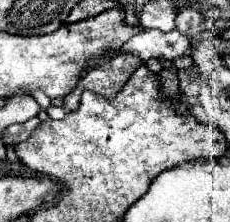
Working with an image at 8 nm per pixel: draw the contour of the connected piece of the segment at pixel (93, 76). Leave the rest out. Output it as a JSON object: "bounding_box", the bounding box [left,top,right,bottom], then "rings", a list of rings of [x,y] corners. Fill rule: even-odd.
{"bounding_box":[63,52,161,112],"rings":[[[125,52],[115,54],[111,60],[107,60],[107,62],[103,62],[101,66],[89,70],[89,72],[81,78],[79,86],[77,86],[71,94],[63,96],[63,108],[65,108],[67,112],[77,110],[77,108],[79,108],[81,94],[83,94],[85,90],[91,90],[91,92],[95,92],[95,94],[99,94],[99,96],[103,96],[103,98],[107,98],[107,100],[115,98],[115,94],[125,86],[125,82],[131,78],[131,74],[133,74],[141,64],[145,64],[149,70],[161,70],[161,62],[159,62],[159,60],[147,60],[147,62],[143,62],[143,60],[141,60],[139,56],[135,56],[135,54],[125,54]]]}

